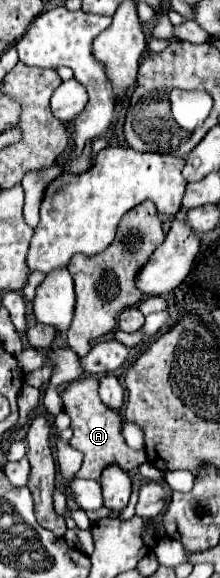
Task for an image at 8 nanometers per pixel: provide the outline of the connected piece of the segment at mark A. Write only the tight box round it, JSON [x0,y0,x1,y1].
[63,378,147,480]

